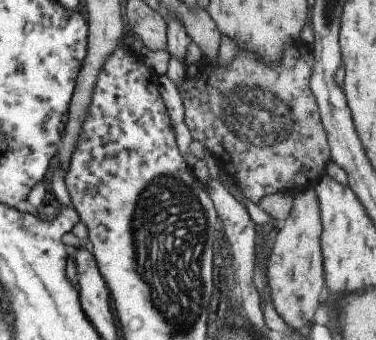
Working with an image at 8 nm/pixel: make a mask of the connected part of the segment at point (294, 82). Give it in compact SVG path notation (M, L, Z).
M302 41L293 42L288 44L280 56L278 62L262 62L258 60L252 52L248 54L246 50L238 50L233 56L231 62L224 66L217 64L217 58L214 58L212 62L200 61L200 67L197 72L198 78L190 79L188 76L184 76L182 81L174 83L174 87L180 95L183 102L183 108L185 109L183 114L183 121L187 125L187 129L191 134L191 139L194 143L200 142L204 144L204 147L213 156L216 166L222 170L240 189L242 194L252 202L252 204L258 205L258 200L262 196L271 195L274 193L286 193L290 191L292 194L295 191L302 190L302 188L315 188L320 180L320 174L326 167L326 162L330 161L329 158L329 146L327 143L326 133L320 120L318 112L318 105L314 100L314 95L310 92L309 82L310 74L312 74L312 62L310 47Z

